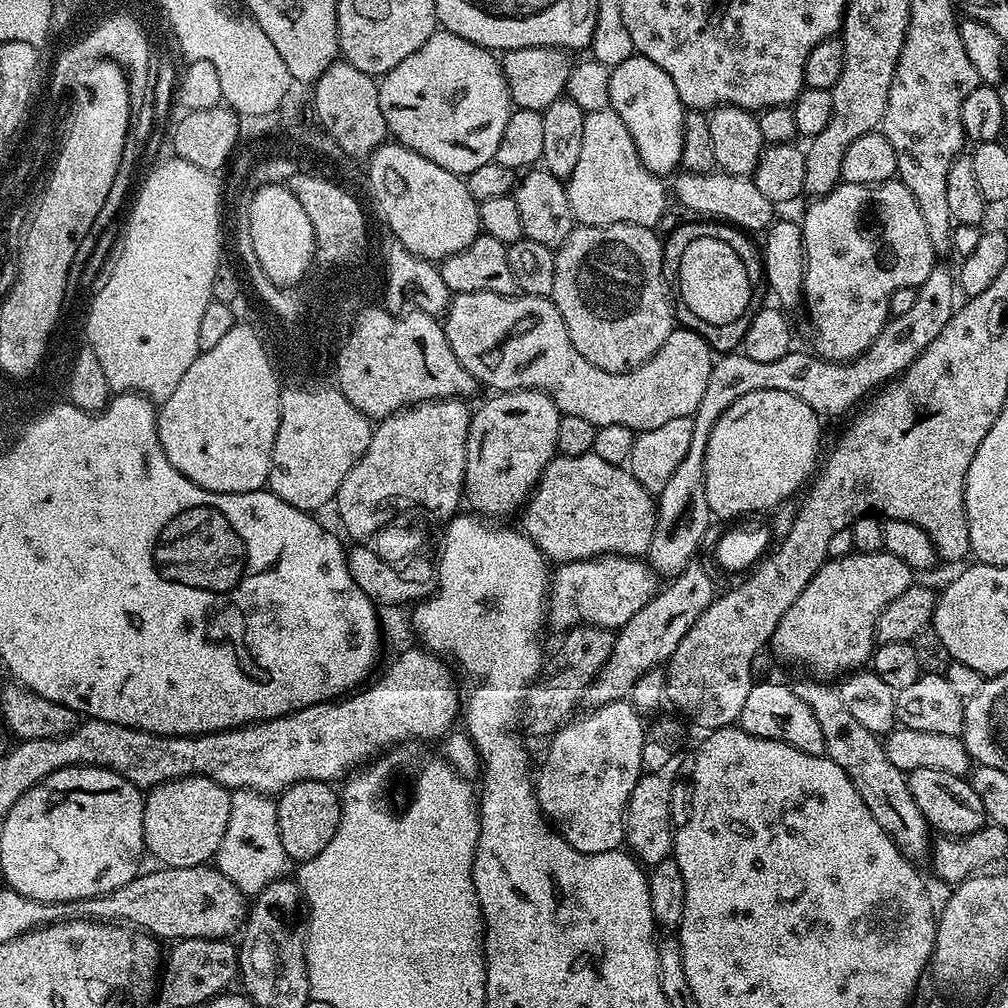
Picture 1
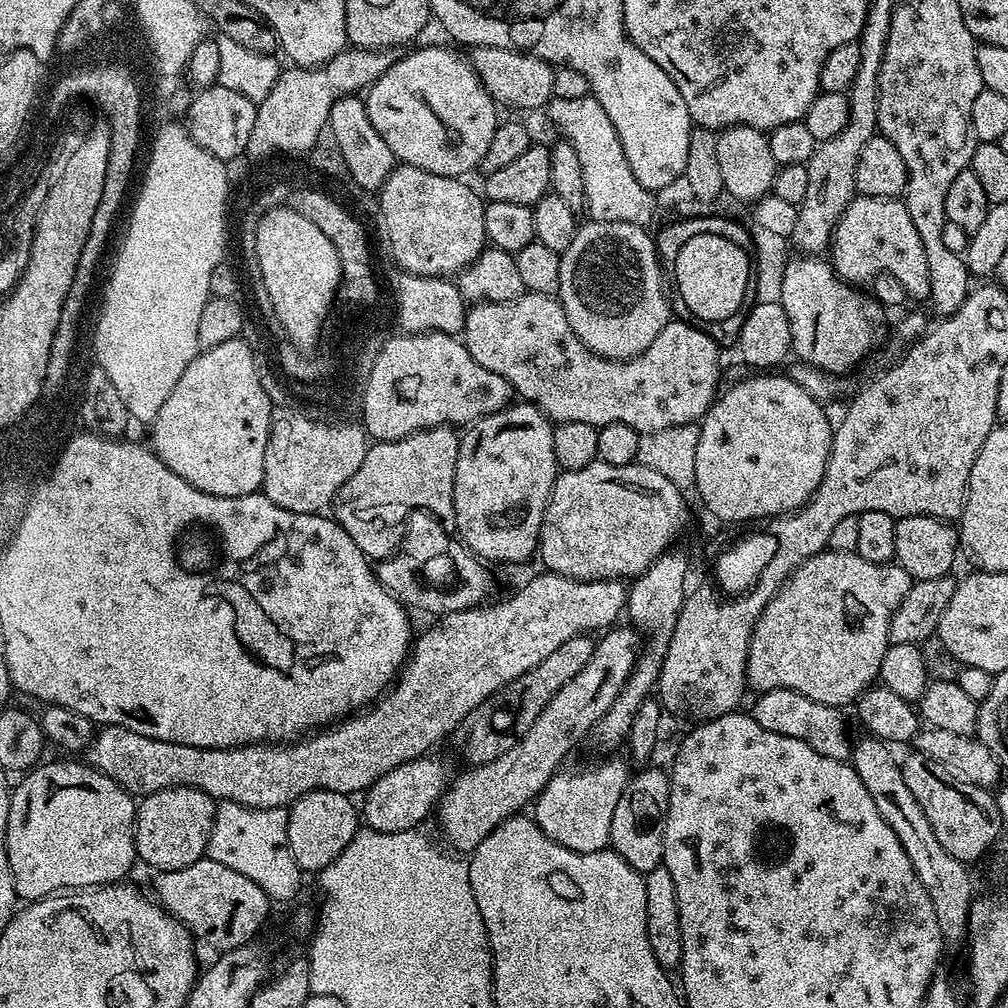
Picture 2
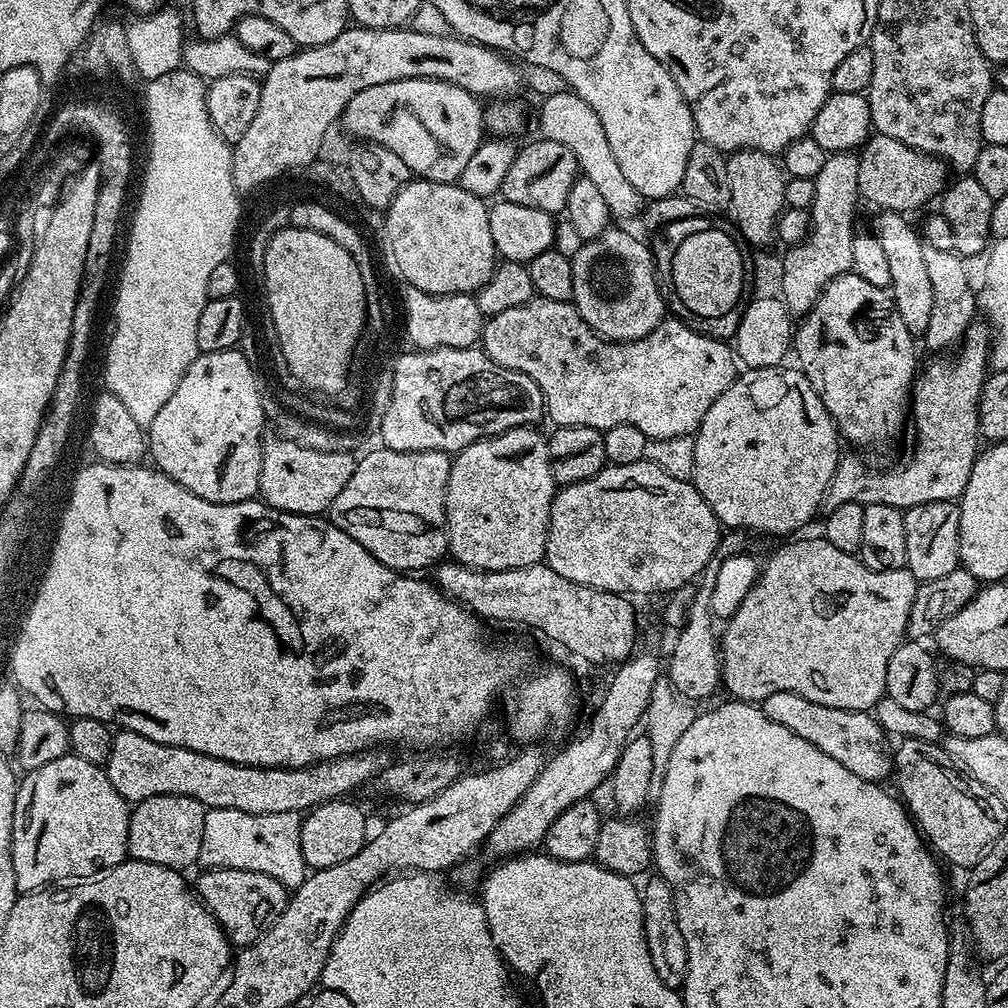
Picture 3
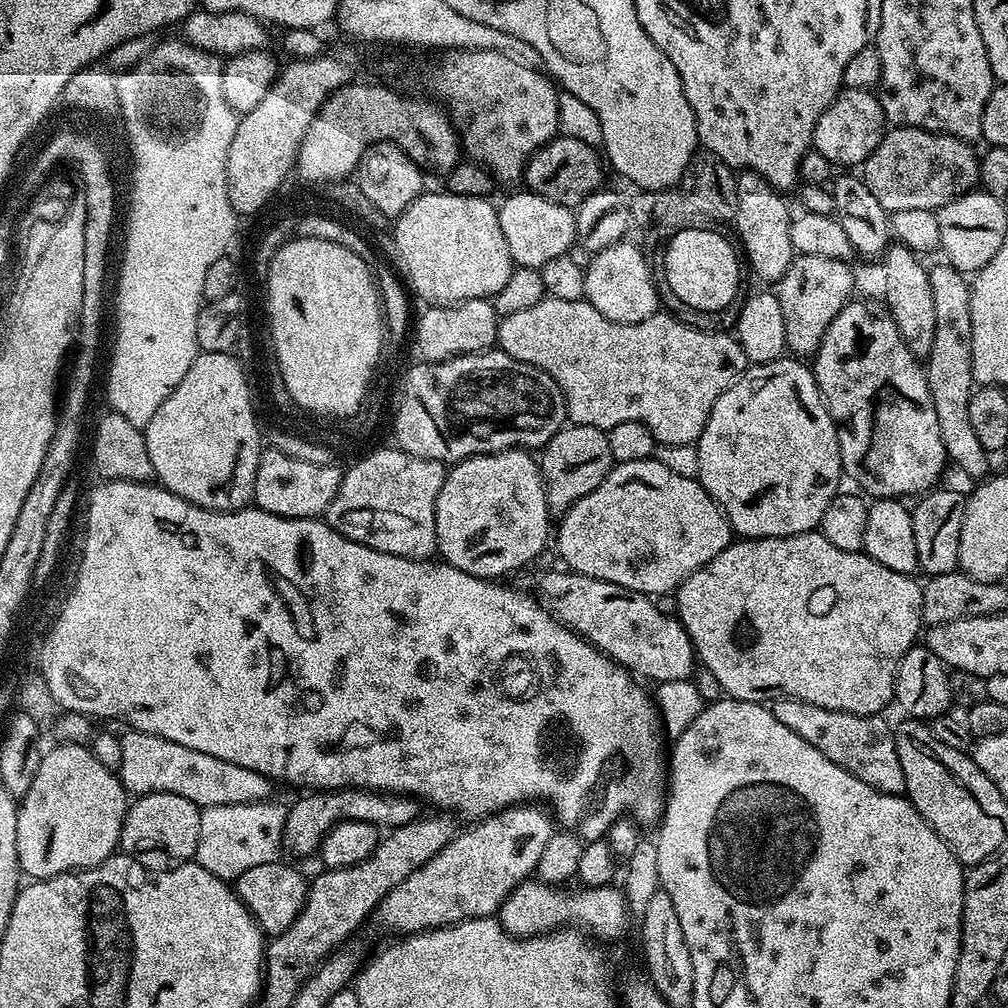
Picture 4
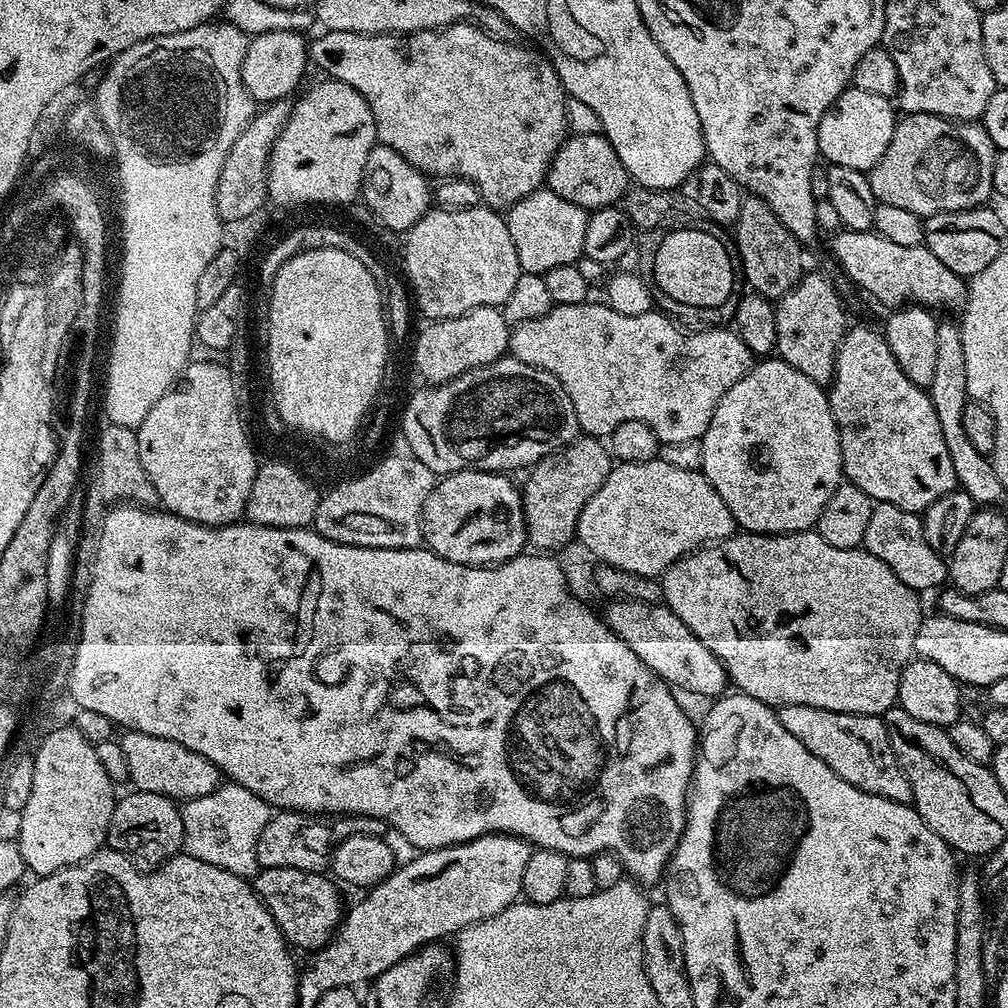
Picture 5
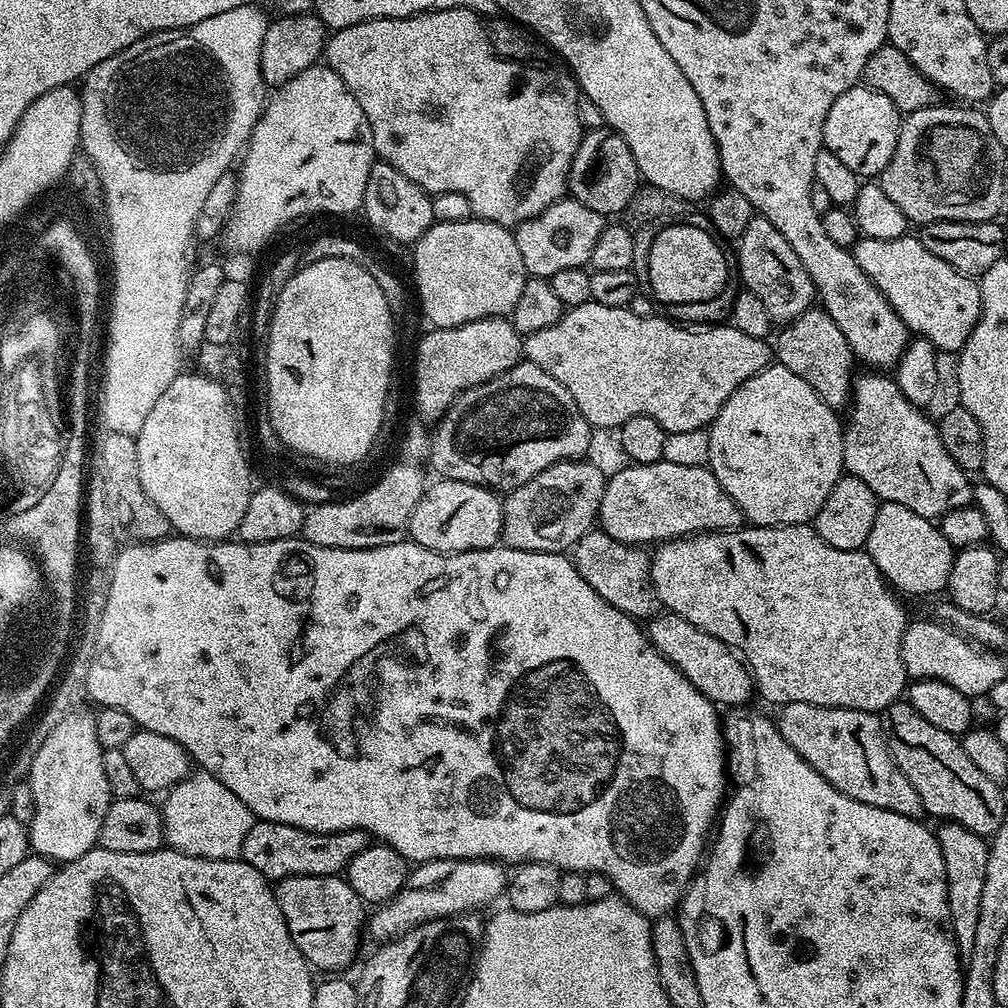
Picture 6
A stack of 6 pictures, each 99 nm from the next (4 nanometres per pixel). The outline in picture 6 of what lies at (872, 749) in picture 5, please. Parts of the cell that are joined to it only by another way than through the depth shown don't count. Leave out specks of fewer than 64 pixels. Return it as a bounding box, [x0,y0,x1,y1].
[778,702,924,817]

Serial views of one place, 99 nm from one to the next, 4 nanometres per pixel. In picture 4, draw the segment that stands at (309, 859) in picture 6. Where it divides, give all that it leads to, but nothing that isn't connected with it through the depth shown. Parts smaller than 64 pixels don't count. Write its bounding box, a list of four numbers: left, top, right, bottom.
[283,788,421,856]

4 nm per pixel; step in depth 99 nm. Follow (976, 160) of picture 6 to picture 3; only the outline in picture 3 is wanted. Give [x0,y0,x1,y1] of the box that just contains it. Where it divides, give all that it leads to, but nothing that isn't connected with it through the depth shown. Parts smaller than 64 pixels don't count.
[858,134,950,214]

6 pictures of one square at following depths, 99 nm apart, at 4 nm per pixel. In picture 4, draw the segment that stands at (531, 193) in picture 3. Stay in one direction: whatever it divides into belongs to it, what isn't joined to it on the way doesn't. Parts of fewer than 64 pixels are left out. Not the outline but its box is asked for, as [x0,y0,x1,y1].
[522,134,606,209]

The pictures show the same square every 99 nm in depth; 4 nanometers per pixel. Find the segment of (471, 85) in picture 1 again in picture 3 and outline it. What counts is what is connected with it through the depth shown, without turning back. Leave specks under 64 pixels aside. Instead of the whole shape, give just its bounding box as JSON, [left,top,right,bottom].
[345,78,485,184]

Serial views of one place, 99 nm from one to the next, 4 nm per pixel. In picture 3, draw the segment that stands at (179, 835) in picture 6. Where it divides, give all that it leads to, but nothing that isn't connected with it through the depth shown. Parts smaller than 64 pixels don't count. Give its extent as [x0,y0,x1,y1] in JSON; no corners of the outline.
[198,808,310,890]

